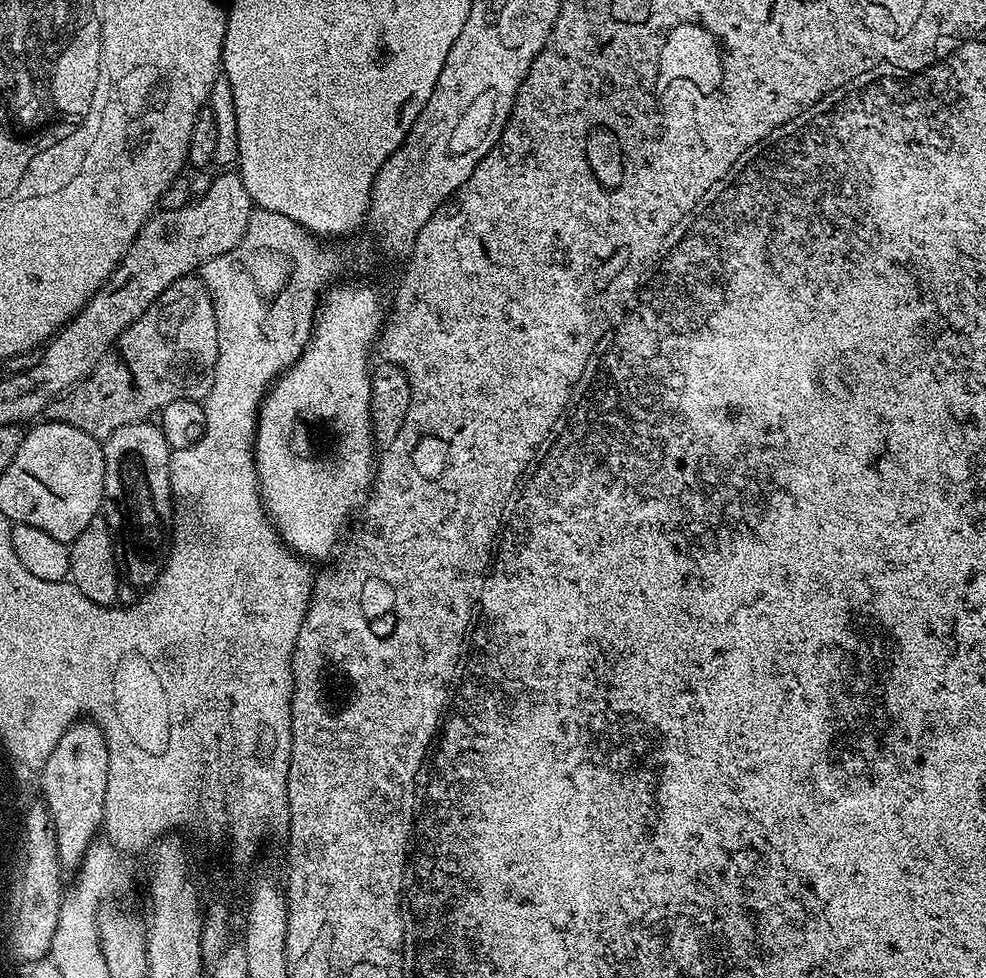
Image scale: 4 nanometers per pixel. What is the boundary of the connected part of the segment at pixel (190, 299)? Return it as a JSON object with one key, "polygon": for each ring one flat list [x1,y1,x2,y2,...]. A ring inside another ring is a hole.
{"polygon":[[199,275,184,276,175,280,133,324,114,342,114,346,98,362,95,370,68,392,48,403,48,420,57,420,66,426,78,426,95,440,103,442,130,422,142,422,155,417,175,400,203,401,214,382,214,366,218,362,218,322,214,302,208,287]]}

